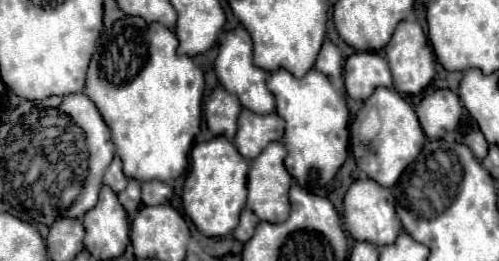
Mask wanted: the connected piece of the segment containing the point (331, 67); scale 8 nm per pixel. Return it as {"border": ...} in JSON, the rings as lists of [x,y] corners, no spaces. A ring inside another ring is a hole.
{"border":[[[324,41],[314,67],[328,79],[338,79],[342,75],[342,61],[344,61],[342,51],[332,41]]]}

